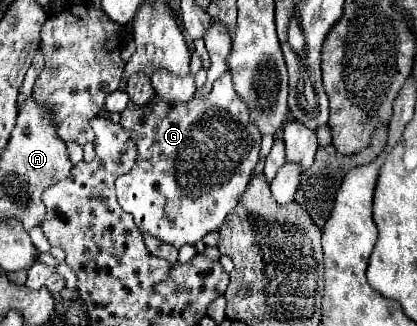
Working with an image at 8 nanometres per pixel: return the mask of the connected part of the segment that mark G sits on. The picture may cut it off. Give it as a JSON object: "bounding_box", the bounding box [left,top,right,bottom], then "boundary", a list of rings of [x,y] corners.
{"bounding_box":[116,72,260,248],"boundary":[[[230,72],[222,74],[216,82],[214,82],[214,88],[210,94],[202,96],[202,98],[192,98],[188,104],[162,104],[158,98],[154,98],[154,108],[134,108],[134,104],[128,104],[126,110],[122,112],[122,118],[120,118],[120,124],[122,128],[130,134],[132,142],[136,144],[136,150],[138,150],[138,156],[136,156],[136,166],[132,166],[132,170],[128,174],[122,174],[118,176],[116,180],[116,194],[118,194],[118,202],[122,206],[124,212],[132,214],[136,226],[140,228],[140,232],[144,234],[150,234],[150,236],[156,236],[158,240],[166,242],[166,244],[172,244],[174,248],[180,248],[184,244],[196,244],[198,240],[202,240],[208,232],[214,232],[222,226],[222,222],[226,220],[228,214],[234,212],[240,196],[244,194],[250,178],[252,178],[252,170],[254,166],[258,164],[258,152],[260,152],[260,132],[258,128],[254,128],[254,124],[250,122],[250,114],[248,114],[248,108],[246,108],[246,102],[234,92],[232,88],[232,76]]]}

